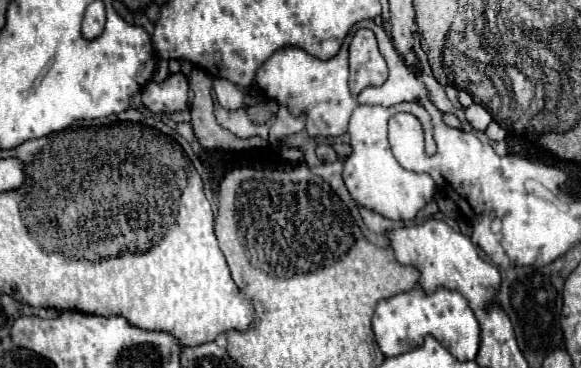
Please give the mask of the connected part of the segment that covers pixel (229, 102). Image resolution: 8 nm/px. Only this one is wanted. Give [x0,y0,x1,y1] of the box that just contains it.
[213,79,245,109]

